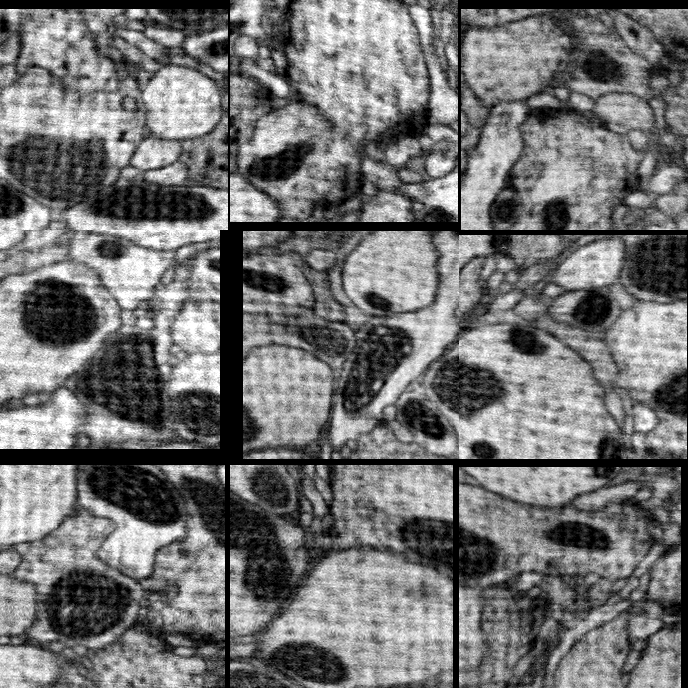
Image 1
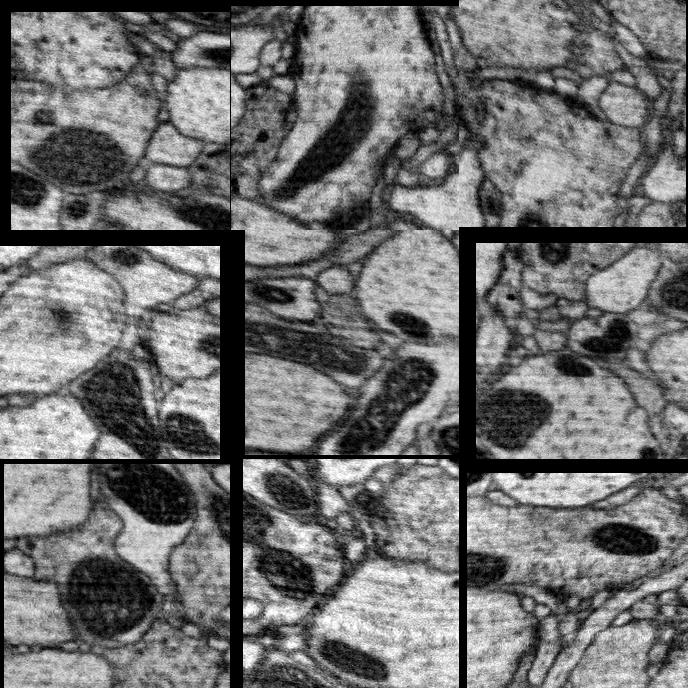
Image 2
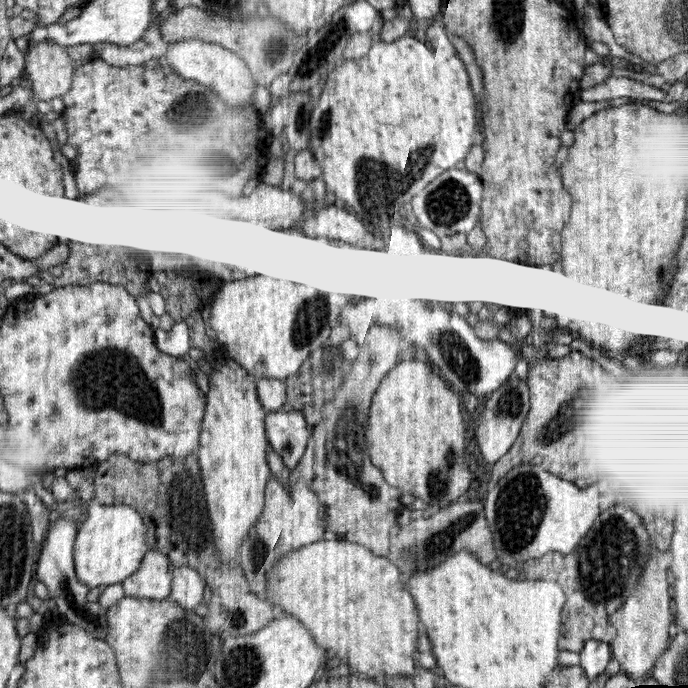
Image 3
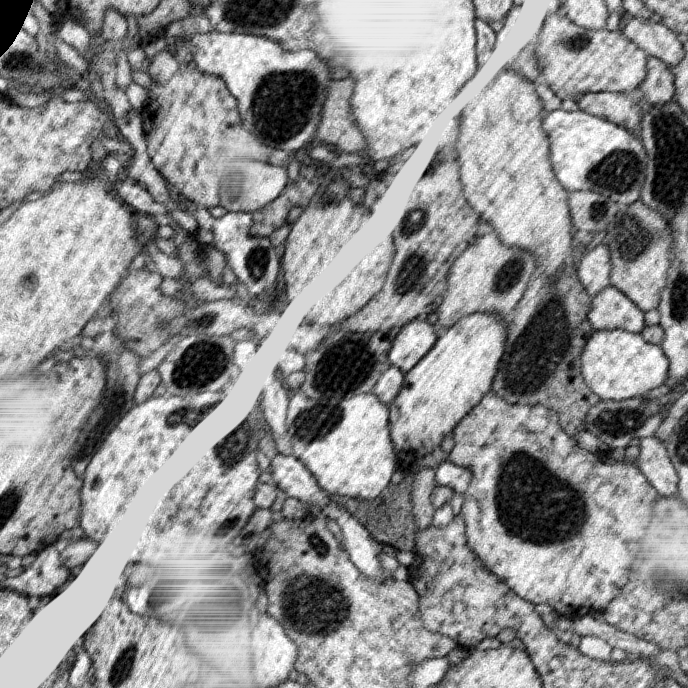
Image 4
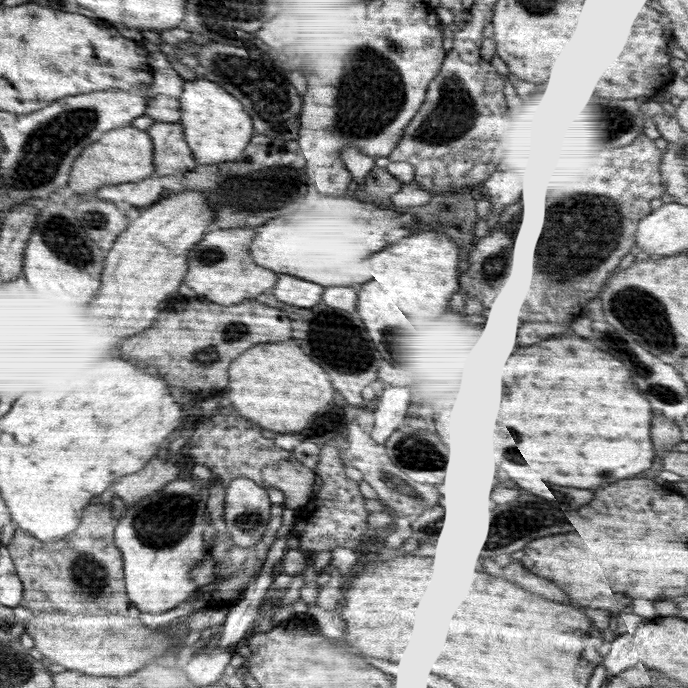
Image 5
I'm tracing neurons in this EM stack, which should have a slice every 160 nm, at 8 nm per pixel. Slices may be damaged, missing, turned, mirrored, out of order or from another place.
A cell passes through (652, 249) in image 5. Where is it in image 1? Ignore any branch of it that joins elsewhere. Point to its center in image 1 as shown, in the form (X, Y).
(597, 264)

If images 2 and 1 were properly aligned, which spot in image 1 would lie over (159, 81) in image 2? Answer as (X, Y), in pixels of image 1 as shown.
(148, 92)

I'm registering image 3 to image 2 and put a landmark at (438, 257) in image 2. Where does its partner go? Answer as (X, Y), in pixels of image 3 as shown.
(228, 313)

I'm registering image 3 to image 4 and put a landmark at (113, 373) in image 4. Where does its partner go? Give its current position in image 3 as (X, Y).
(508, 152)

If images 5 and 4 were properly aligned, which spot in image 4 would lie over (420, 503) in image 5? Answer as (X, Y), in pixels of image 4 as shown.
(147, 341)

